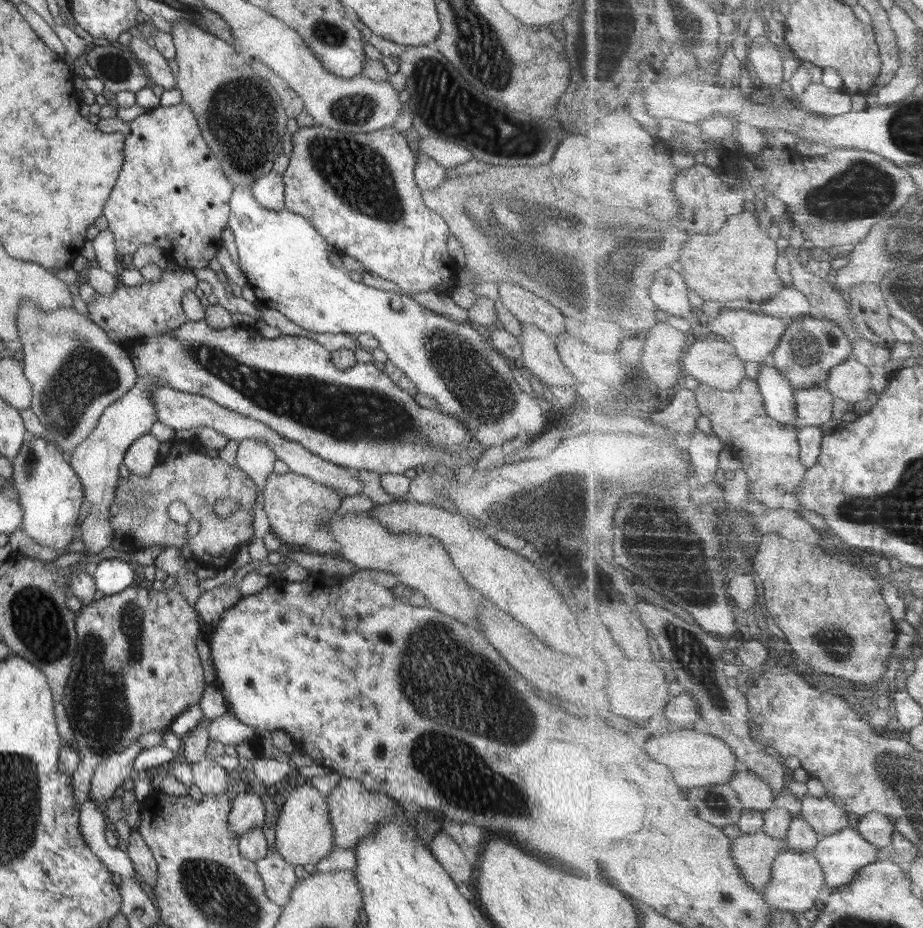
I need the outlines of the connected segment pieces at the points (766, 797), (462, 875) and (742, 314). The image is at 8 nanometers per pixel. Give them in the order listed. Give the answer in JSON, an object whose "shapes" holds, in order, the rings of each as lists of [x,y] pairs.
{"shapes":[[[[740,768],[729,784],[740,798],[743,808],[759,810],[765,814],[775,807],[775,794],[771,785],[755,773]]],[[[443,830],[436,834],[427,848],[455,885],[469,885],[471,864],[467,863],[459,846]]],[[[723,308],[721,316],[717,320],[713,320],[711,326],[699,328],[697,333],[719,336],[736,348],[737,355],[740,356],[743,363],[756,362],[760,365],[771,360],[774,351],[779,347],[781,338],[787,331],[787,326],[787,320],[765,312],[758,314],[754,311],[749,312],[749,310],[725,310]]]]}

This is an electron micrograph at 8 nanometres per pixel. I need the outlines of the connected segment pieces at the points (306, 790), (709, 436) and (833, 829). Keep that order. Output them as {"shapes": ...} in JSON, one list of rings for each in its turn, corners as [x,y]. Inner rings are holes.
{"shapes":[[[[301,778],[294,788],[289,789],[281,814],[275,826],[275,851],[292,867],[315,865],[319,859],[329,854],[333,848],[333,828],[329,823],[329,813],[325,799]]],[[[713,431],[698,432],[686,440],[687,451],[695,464],[694,484],[700,487],[715,482],[715,478],[721,474],[720,452],[726,448],[720,436]]],[[[808,794],[800,801],[800,818],[809,822],[819,836],[837,834],[849,827],[848,812],[834,798],[814,797]]]]}

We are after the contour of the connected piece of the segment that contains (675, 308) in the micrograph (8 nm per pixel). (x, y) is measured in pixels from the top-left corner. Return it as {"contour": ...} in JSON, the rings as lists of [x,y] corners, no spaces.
{"contour":[[[662,268],[656,274],[655,284],[650,286],[651,298],[668,315],[698,320],[696,309],[689,304],[689,287],[685,282],[683,272]]]}

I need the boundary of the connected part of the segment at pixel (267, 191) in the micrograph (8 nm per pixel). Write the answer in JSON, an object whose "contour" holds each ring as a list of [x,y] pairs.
{"contour":[[[275,171],[256,178],[251,186],[253,198],[267,210],[281,210],[284,208],[284,184],[282,175]]]}

